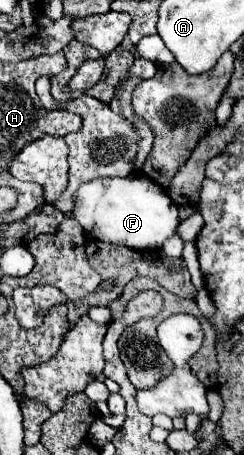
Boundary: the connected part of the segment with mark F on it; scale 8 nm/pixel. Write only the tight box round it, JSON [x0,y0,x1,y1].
[73,173,179,251]

